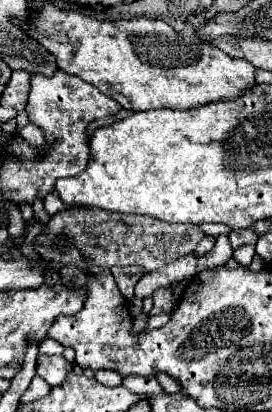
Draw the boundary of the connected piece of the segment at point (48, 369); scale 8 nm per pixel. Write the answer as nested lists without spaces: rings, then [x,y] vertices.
[[[40,356],[36,374],[42,376],[50,386],[60,386],[66,376],[72,372],[74,362],[68,362],[64,356]]]

